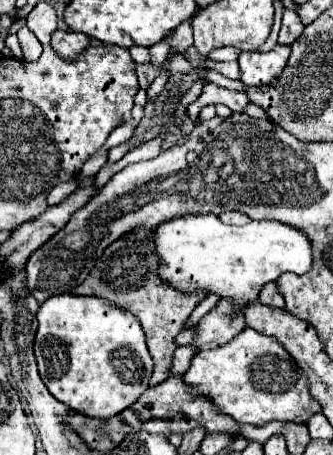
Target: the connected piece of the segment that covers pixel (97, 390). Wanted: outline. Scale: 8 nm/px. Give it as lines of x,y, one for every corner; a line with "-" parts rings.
57,294
41,304
37,320
39,328
35,336
35,358
39,364
39,374
47,390
73,412
91,418
111,418
129,408
149,388
153,360
147,352
143,328
133,314
115,308
103,298

